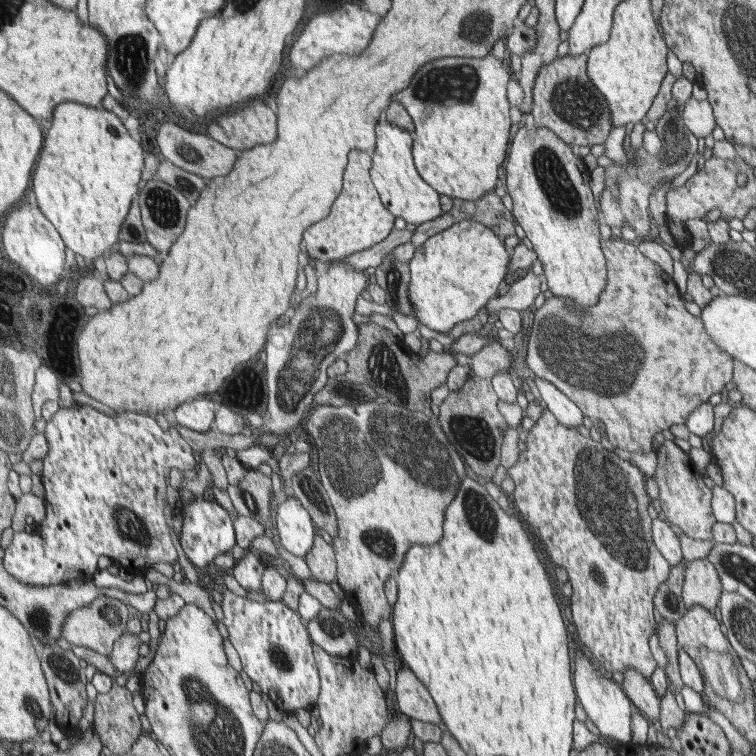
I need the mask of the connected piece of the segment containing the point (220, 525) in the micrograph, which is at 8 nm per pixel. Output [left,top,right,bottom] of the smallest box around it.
[180,495,234,569]

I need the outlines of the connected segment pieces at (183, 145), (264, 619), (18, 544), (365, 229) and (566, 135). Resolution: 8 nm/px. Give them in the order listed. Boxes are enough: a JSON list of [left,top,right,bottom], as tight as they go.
[[156,122,239,185],[221,586,323,711],[3,404,198,586],[304,150,394,261],[531,53,613,146]]

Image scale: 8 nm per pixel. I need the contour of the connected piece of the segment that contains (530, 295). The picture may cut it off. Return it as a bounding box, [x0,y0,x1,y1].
[486,270,545,312]

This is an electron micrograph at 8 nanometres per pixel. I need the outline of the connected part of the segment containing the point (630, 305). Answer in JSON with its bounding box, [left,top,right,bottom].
[514,238,733,454]

